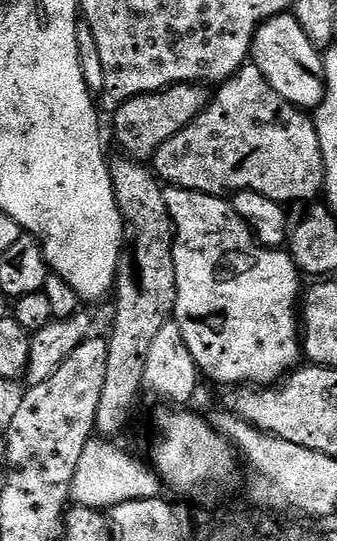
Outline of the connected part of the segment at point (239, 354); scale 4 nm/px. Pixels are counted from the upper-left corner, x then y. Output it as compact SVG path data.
M167 186L164 190L164 201L168 205L170 219L174 222L176 305L174 306L172 319L173 322L180 325L180 333L184 333L184 345L188 345L188 353L192 353L192 361L196 361L199 372L205 378L207 375L214 383L223 383L223 388L226 389L243 385L273 385L278 380L286 378L291 371L299 366L304 355L300 334L300 300L304 295L304 279L297 265L294 264L293 257L285 250L266 247L259 243L248 224L234 212L233 202L227 201L225 198L217 195L205 195L199 191L189 191L183 187Z

